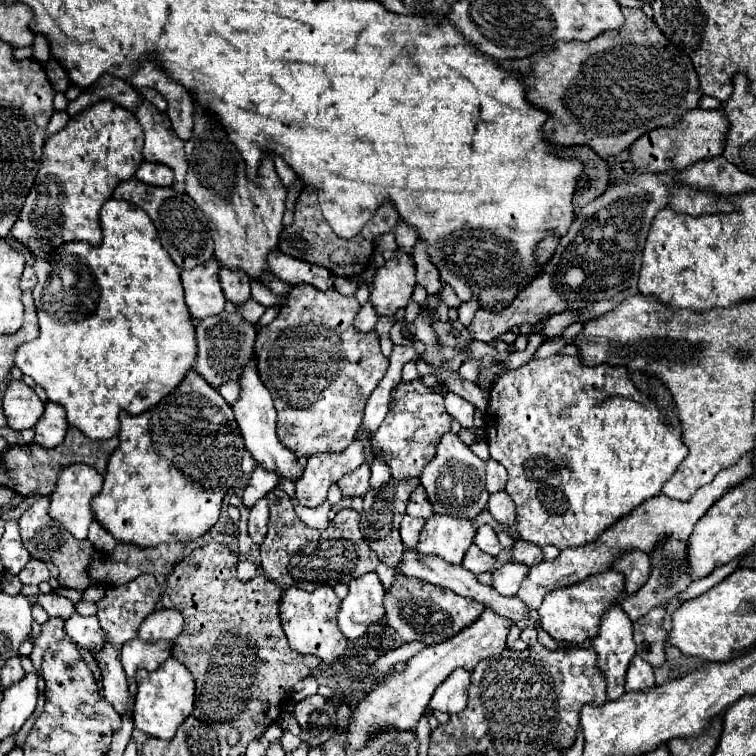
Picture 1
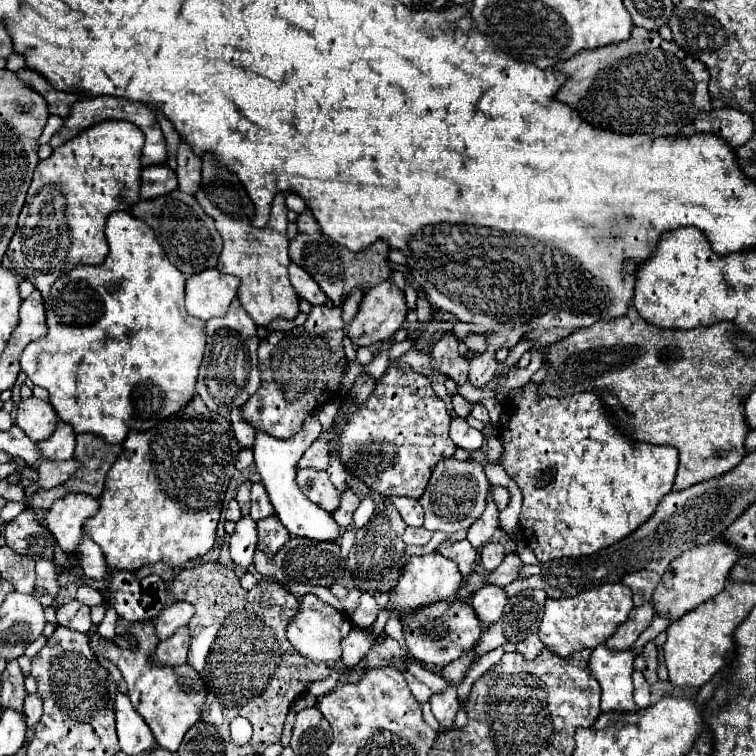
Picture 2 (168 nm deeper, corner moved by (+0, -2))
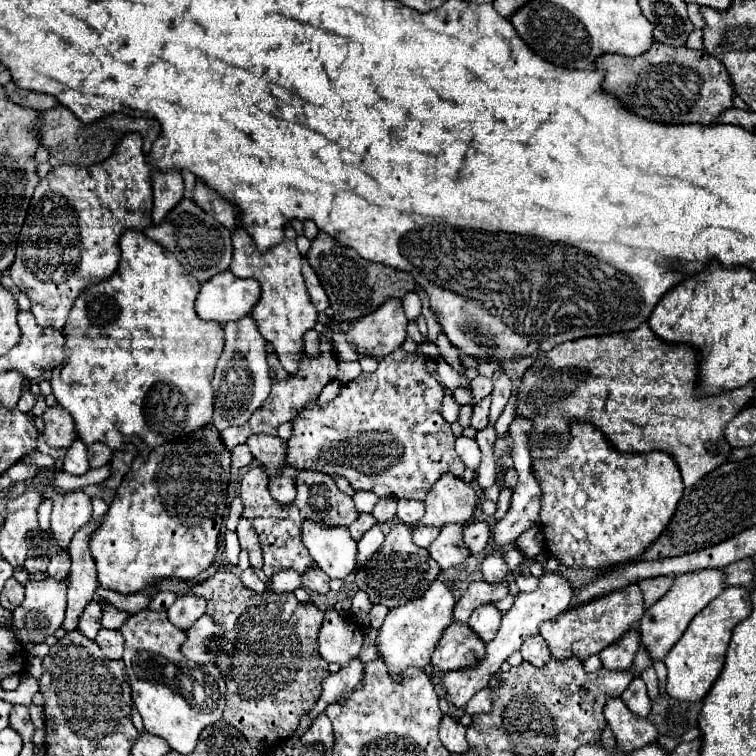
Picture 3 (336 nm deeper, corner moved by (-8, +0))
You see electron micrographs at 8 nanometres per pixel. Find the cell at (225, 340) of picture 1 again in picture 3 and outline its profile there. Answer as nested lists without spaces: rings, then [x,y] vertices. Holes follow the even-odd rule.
[[[251,316],[225,324],[225,350],[215,368],[213,390],[215,390],[213,426],[219,432],[229,426],[245,424],[251,418],[251,414],[267,400],[271,390],[271,380],[267,368],[265,340],[259,334],[255,320],[251,320]]]

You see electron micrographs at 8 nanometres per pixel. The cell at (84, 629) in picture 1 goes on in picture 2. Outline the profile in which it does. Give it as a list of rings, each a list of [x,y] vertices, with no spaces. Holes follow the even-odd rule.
[[[149,622],[139,624],[137,628],[133,628],[133,634],[137,636],[139,646],[137,646],[137,650],[131,652],[131,650],[121,650],[113,640],[103,638],[97,630],[87,632],[93,654],[97,658],[105,658],[105,660],[113,662],[121,670],[123,680],[127,682],[127,688],[129,688],[131,704],[143,716],[147,726],[151,728],[155,742],[161,748],[175,752],[179,748],[185,732],[199,720],[199,712],[205,702],[203,680],[191,666],[177,666],[177,670],[175,670],[171,666],[153,666],[149,662],[149,652],[159,642],[159,638],[155,636],[153,624],[149,624]]]

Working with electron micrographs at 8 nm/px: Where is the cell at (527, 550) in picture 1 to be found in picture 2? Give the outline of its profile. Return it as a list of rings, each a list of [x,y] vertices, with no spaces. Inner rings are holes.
[[[511,552],[511,554],[507,554],[503,558],[501,566],[489,576],[489,582],[495,582],[497,586],[507,586],[509,582],[513,582],[519,576],[519,570],[521,568],[523,568],[521,558],[515,552]]]

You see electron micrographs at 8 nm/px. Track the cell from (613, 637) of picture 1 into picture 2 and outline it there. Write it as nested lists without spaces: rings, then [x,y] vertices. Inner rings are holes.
[[[599,644],[589,660],[589,668],[601,684],[601,710],[639,710],[633,702],[633,660],[635,652],[611,650],[607,644]]]

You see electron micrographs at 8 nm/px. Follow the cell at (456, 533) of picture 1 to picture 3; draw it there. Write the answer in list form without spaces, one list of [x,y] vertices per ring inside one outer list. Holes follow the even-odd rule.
[[[435,580],[423,598],[413,600],[405,606],[393,608],[387,614],[387,618],[379,630],[375,646],[377,646],[379,658],[385,660],[385,664],[387,664],[391,680],[395,680],[395,682],[401,680],[403,672],[407,668],[425,670],[431,664],[431,654],[433,654],[435,646],[439,644],[439,636],[453,620],[453,606],[455,606],[455,598],[453,598],[451,590],[443,582]]]

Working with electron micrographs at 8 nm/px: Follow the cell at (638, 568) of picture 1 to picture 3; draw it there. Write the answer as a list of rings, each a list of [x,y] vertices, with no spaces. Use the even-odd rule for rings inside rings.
[[[659,576],[659,578],[649,578],[649,580],[641,580],[639,588],[643,590],[643,598],[645,598],[645,608],[651,608],[673,584],[675,578],[671,576]]]

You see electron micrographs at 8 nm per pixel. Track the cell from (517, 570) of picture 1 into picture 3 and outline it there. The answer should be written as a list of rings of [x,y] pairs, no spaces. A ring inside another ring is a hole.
[[[483,604],[473,610],[469,618],[469,628],[487,644],[495,638],[495,632],[501,624],[501,612],[493,604]]]

